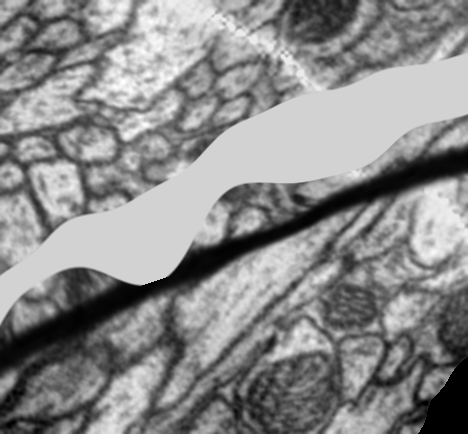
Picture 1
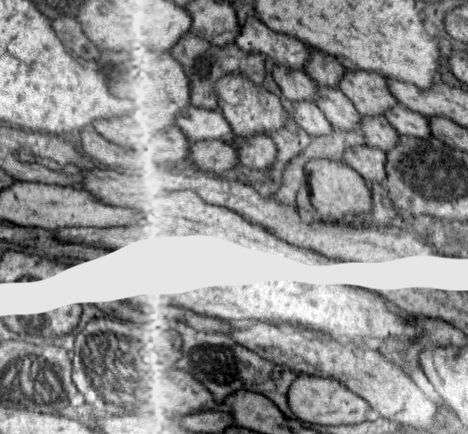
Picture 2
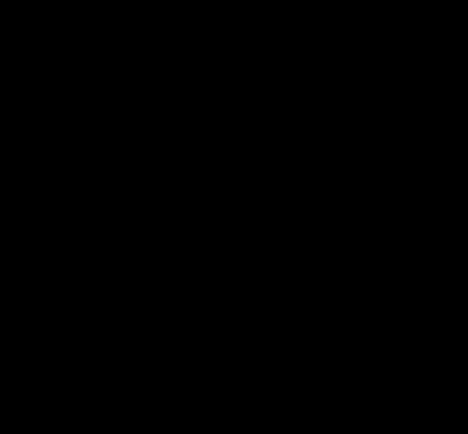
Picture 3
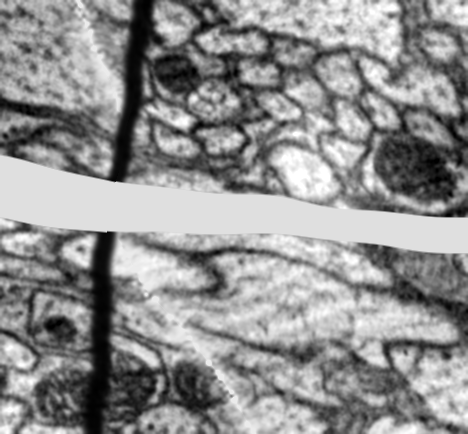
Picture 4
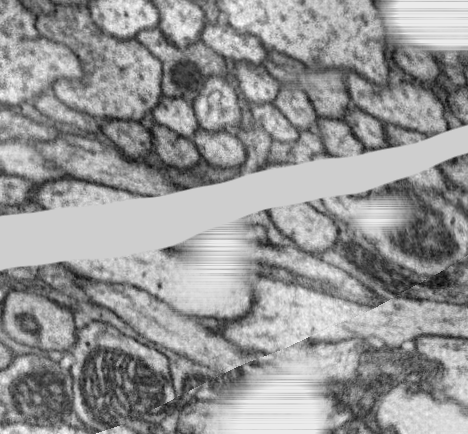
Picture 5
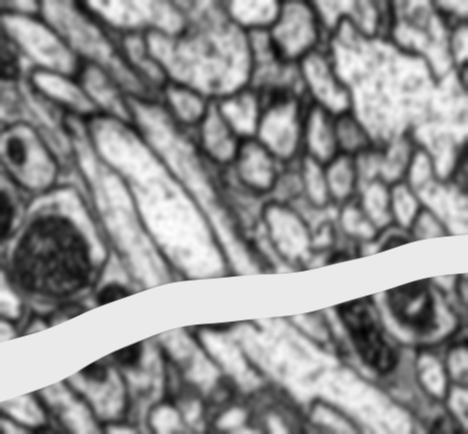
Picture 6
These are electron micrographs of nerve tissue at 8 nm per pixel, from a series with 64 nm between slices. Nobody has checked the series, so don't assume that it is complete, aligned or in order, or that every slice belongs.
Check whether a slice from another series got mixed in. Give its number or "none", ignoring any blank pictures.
none

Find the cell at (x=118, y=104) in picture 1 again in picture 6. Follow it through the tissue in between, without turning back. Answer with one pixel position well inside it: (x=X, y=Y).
(x=393, y=97)

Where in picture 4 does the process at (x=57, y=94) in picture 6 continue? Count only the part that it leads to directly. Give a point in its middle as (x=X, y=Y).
(x=23, y=243)

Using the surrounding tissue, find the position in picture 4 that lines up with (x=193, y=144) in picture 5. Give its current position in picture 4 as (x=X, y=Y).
(x=186, y=133)

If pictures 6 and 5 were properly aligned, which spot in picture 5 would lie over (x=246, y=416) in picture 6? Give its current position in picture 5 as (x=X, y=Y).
(x=356, y=380)

